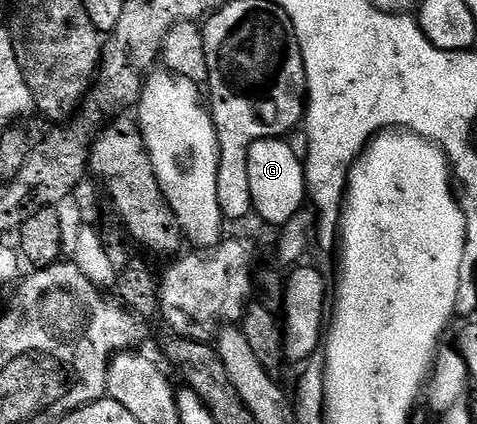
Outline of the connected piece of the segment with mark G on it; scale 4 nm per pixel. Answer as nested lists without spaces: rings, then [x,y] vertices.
[[[263,137],[251,145],[246,176],[254,212],[274,227],[283,226],[306,202],[306,168],[282,138]]]

